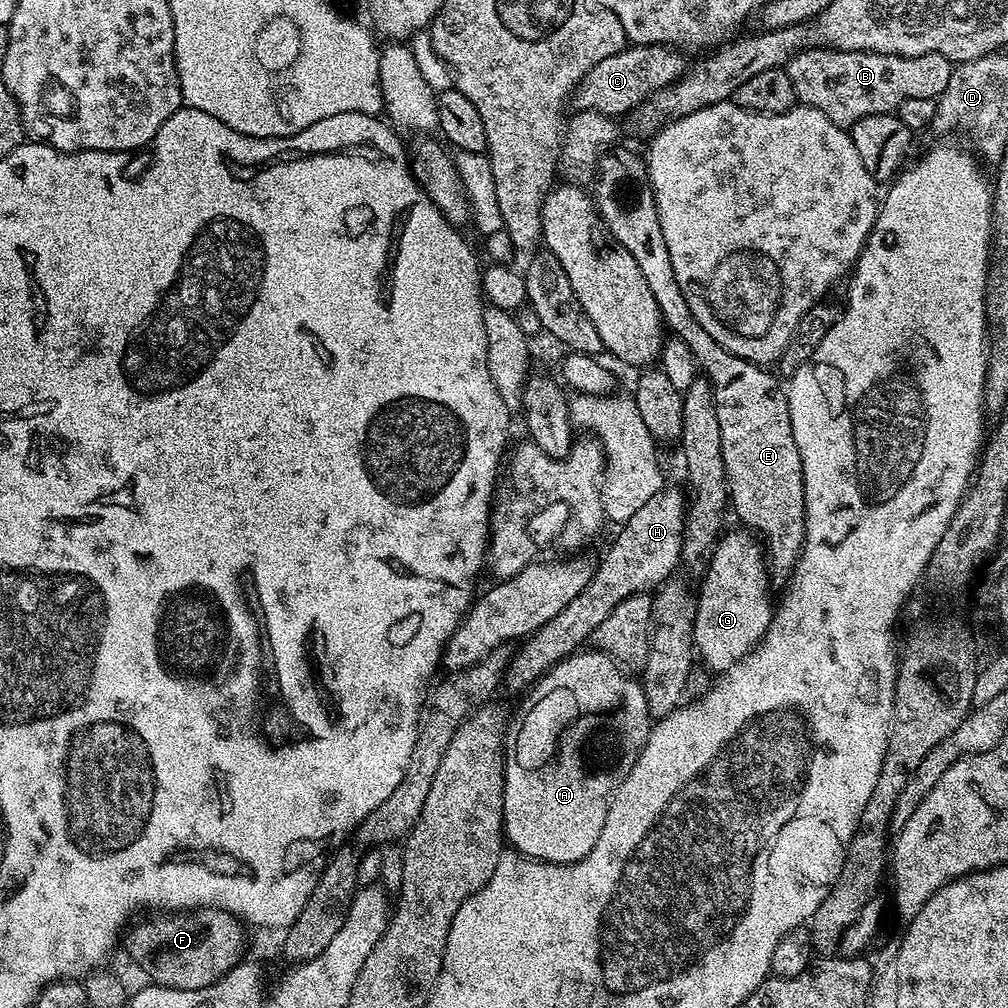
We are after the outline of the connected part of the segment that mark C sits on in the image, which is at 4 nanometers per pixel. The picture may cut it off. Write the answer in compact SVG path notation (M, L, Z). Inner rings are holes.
M632 44L618 54L602 58L598 66L590 69L576 86L570 104L577 112L597 112L613 118L623 117L636 108L659 88L672 84L686 71L686 63L679 51L663 44Z

